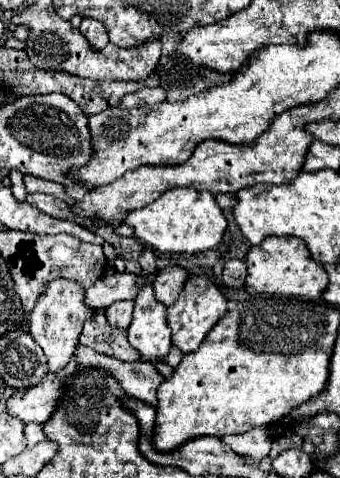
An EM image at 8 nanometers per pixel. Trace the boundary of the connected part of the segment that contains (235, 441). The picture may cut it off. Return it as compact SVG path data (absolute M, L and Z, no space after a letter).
M253 428L245 434L225 436L221 440L237 454L251 456L255 460L261 460L271 450L271 440L267 436L267 428Z

